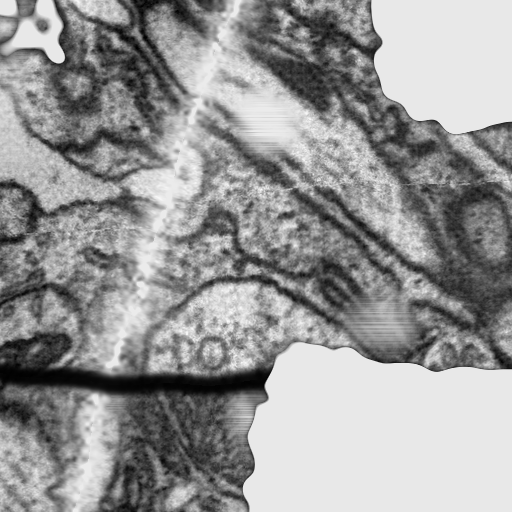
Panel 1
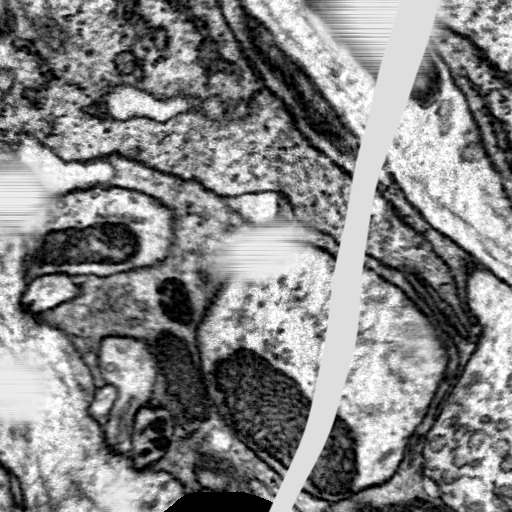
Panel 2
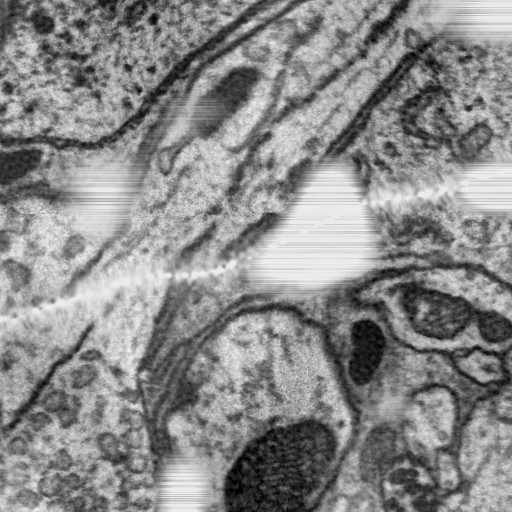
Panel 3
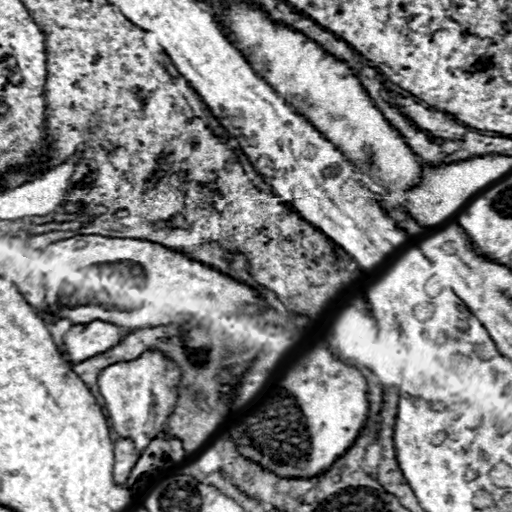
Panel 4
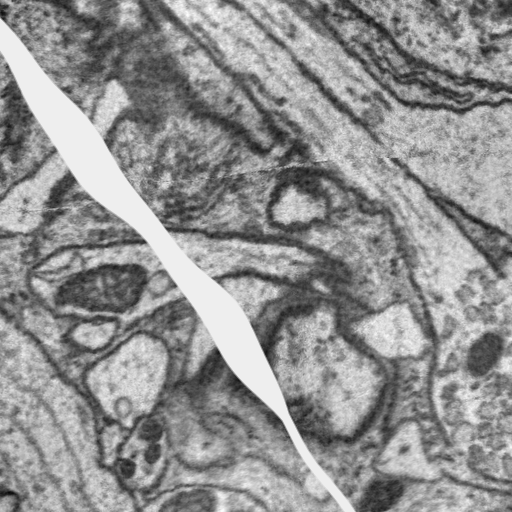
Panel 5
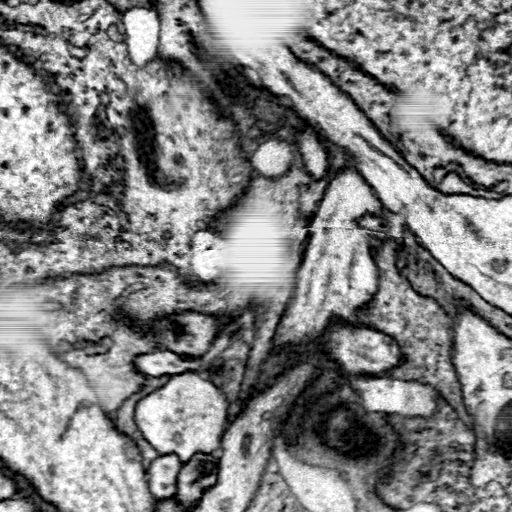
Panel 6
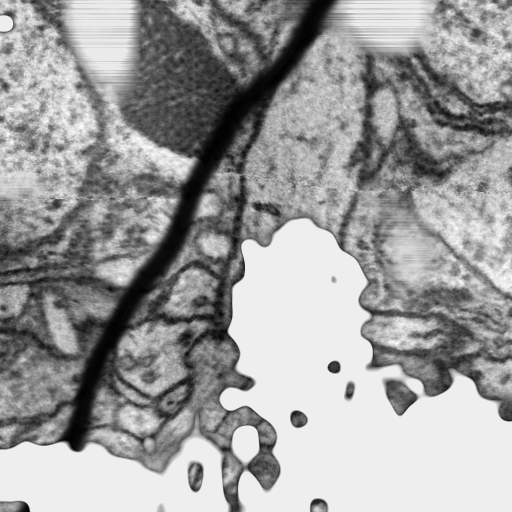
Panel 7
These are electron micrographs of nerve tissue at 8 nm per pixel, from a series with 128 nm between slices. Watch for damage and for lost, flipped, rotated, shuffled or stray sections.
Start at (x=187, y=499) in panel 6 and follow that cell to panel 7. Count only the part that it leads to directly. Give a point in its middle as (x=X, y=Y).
(x=171, y=403)

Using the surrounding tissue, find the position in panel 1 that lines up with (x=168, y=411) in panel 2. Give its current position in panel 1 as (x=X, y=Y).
(x=137, y=447)

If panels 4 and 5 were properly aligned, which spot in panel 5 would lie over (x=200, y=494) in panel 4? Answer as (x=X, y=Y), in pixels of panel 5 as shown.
(x=214, y=505)

